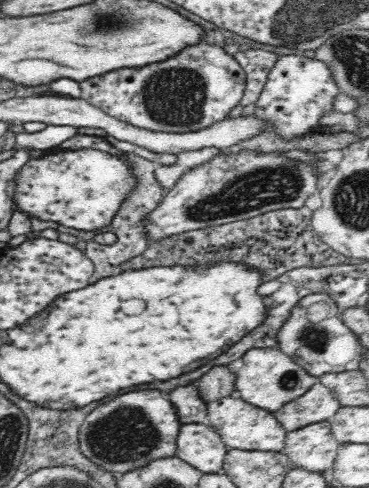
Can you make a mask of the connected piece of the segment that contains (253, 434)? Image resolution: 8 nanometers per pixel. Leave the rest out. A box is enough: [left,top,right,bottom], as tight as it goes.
[208,397,286,451]

